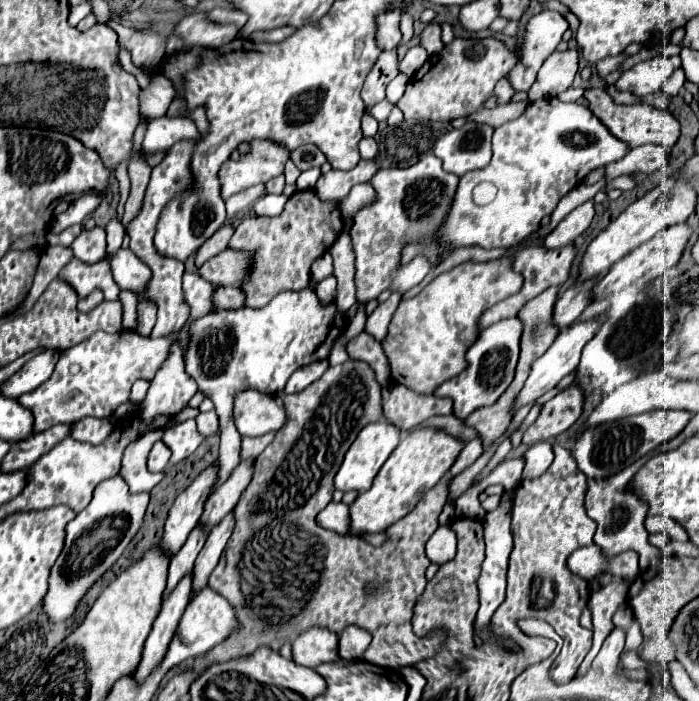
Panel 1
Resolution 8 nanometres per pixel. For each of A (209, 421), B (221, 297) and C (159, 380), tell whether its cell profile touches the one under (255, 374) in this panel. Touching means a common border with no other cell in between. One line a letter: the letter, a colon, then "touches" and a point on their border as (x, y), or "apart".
A: touches (218, 420)
B: touches (231, 309)
C: touches (189, 374)

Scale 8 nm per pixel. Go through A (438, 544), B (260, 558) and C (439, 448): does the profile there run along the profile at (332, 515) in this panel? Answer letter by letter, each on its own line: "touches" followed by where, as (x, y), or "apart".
A: apart
B: touches (324, 527)
C: touches (349, 520)

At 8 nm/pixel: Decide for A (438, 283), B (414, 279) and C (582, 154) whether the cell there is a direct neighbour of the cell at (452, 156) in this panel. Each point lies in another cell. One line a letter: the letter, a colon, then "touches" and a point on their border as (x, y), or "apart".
A: apart
B: touches (443, 166)
C: touches (490, 159)

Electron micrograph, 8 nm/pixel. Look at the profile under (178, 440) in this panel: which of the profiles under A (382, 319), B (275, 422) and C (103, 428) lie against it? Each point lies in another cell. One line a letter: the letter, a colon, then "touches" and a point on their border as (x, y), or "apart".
A: apart
B: apart
C: apart

